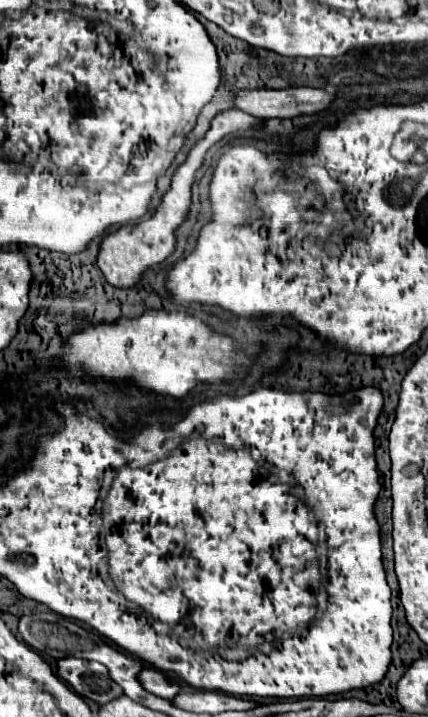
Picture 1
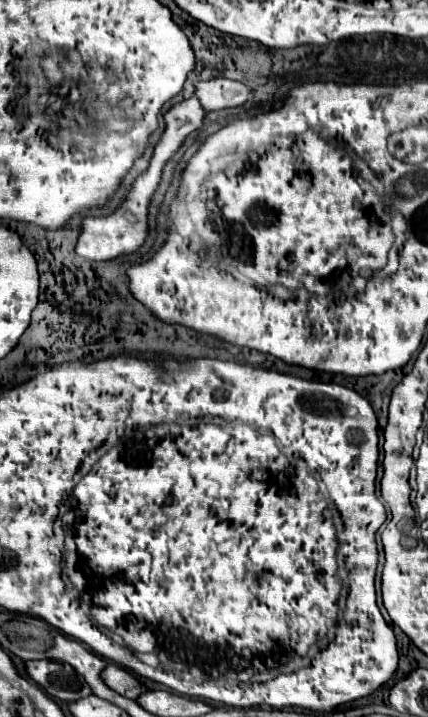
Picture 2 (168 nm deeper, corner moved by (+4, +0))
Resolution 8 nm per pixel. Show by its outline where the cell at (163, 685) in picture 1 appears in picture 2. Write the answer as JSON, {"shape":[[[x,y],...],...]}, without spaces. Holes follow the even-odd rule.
{"shape":[[[109,663],[103,669],[103,683],[109,685],[109,689],[113,689],[115,693],[135,699],[139,697],[143,691],[147,691],[147,687],[143,687],[131,673],[127,673],[123,667]]]}

